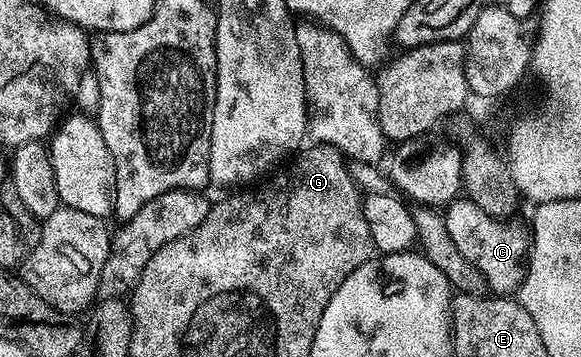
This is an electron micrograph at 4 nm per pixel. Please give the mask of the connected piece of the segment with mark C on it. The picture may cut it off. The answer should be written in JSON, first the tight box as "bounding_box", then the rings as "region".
{"bounding_box":[443,197,529,297],"region":[[[460,197],[446,208],[443,215],[445,228],[449,231],[454,245],[457,245],[461,257],[475,265],[485,277],[490,290],[496,296],[507,297],[518,292],[527,274],[529,258],[529,235],[519,227],[507,227],[506,222],[499,222],[486,215],[467,197]]]}

